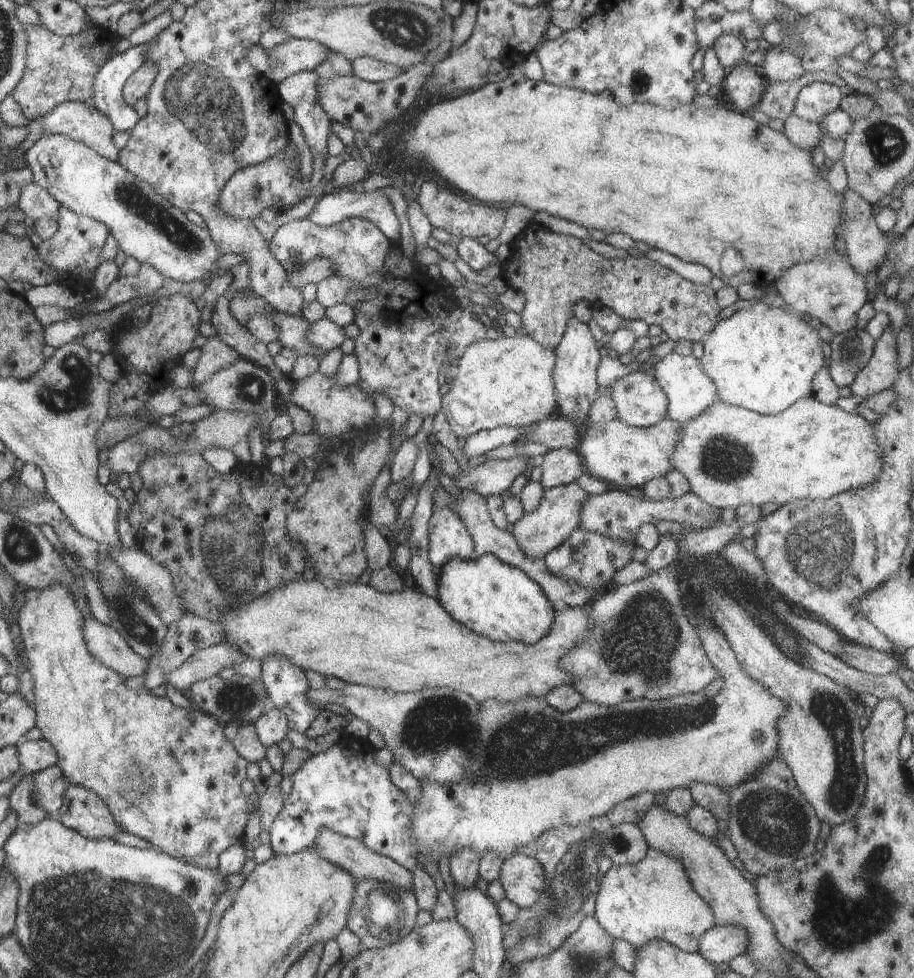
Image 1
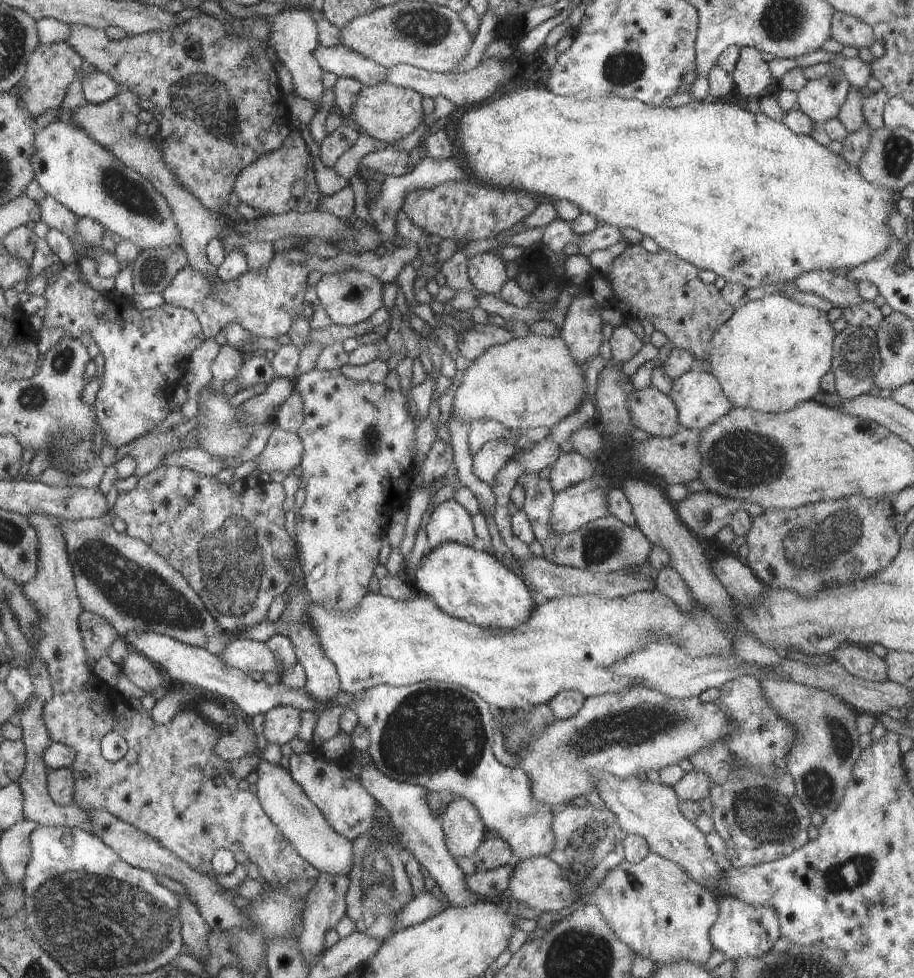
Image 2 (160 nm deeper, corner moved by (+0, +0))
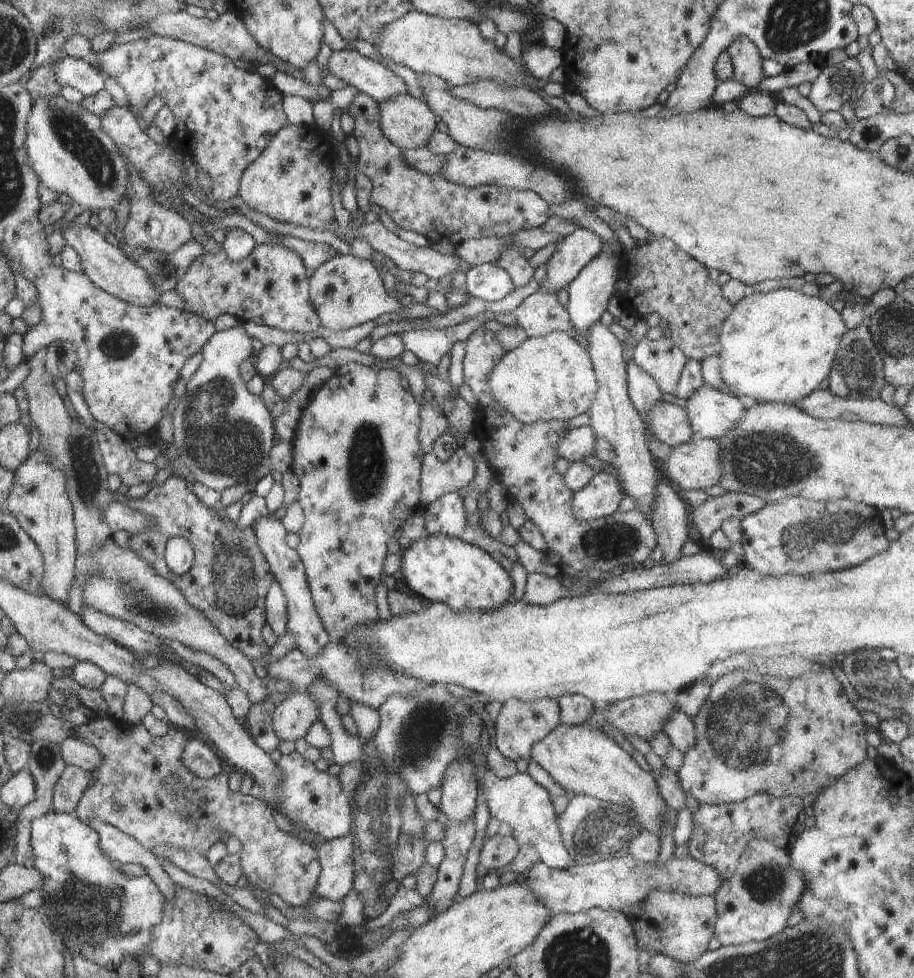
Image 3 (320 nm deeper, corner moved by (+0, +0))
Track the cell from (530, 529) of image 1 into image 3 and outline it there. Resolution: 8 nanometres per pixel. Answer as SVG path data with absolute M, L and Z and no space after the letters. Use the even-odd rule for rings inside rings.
M606 469L594 474L582 490L572 492L570 510L578 522L605 518L618 512L624 496L620 481L613 471Z

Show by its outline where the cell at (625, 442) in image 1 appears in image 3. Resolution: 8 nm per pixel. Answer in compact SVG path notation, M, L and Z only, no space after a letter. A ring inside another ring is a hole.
M695 434L690 442L672 446L669 455L659 463L664 475L683 490L704 491L720 483L723 466L718 462L718 442Z

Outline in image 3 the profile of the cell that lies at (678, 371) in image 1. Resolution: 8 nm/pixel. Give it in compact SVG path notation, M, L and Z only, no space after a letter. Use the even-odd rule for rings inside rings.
M706 384L686 401L685 412L693 434L711 440L718 440L726 430L734 428L748 405L745 400Z

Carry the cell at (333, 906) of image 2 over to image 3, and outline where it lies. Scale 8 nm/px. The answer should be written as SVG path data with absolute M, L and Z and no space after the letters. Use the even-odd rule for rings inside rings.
M352 838L326 840L312 844L319 857L321 874L314 893L319 899L341 902L344 896L353 890Z

